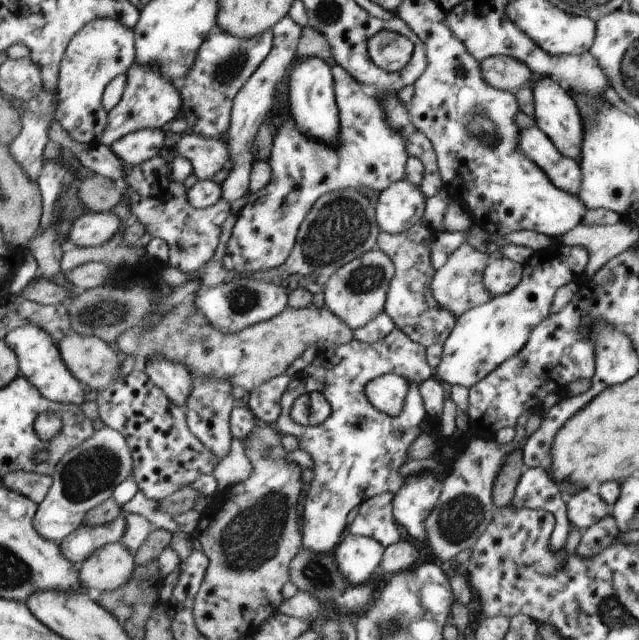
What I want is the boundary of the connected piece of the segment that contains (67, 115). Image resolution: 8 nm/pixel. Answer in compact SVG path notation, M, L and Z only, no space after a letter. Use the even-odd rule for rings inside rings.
M99 18L78 31L64 52L57 86L60 105L56 108L56 120L78 142L93 147L101 144L102 135L109 126L109 112L106 112L102 98L109 84L133 67L137 58L136 42L135 30L121 20Z

